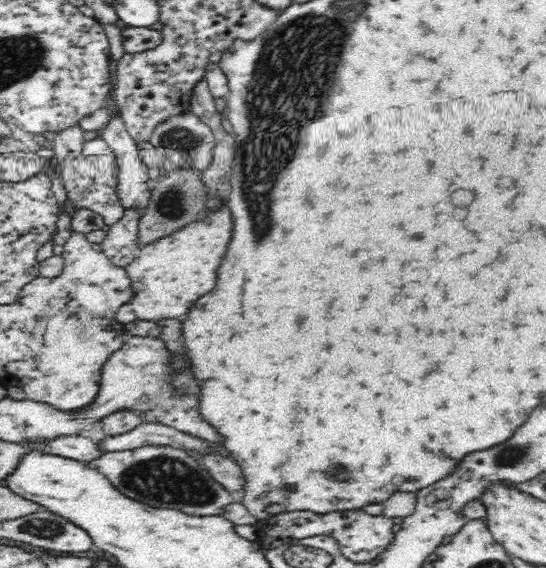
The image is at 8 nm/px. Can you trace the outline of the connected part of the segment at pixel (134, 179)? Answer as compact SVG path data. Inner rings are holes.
M118 112L113 115L110 123L98 132L98 136L110 145L115 154L117 195L121 207L125 210L137 208L143 212L151 197L147 182L152 173L138 155L138 144L134 137L130 136Z

